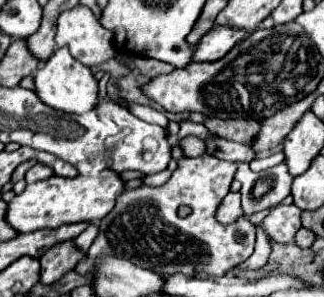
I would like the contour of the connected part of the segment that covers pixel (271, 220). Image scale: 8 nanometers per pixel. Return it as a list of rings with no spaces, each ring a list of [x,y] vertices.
[[[280,204],[270,210],[270,214],[264,218],[262,226],[272,240],[290,242],[290,240],[294,240],[294,234],[300,230],[300,214],[302,214],[302,210],[298,206]]]

